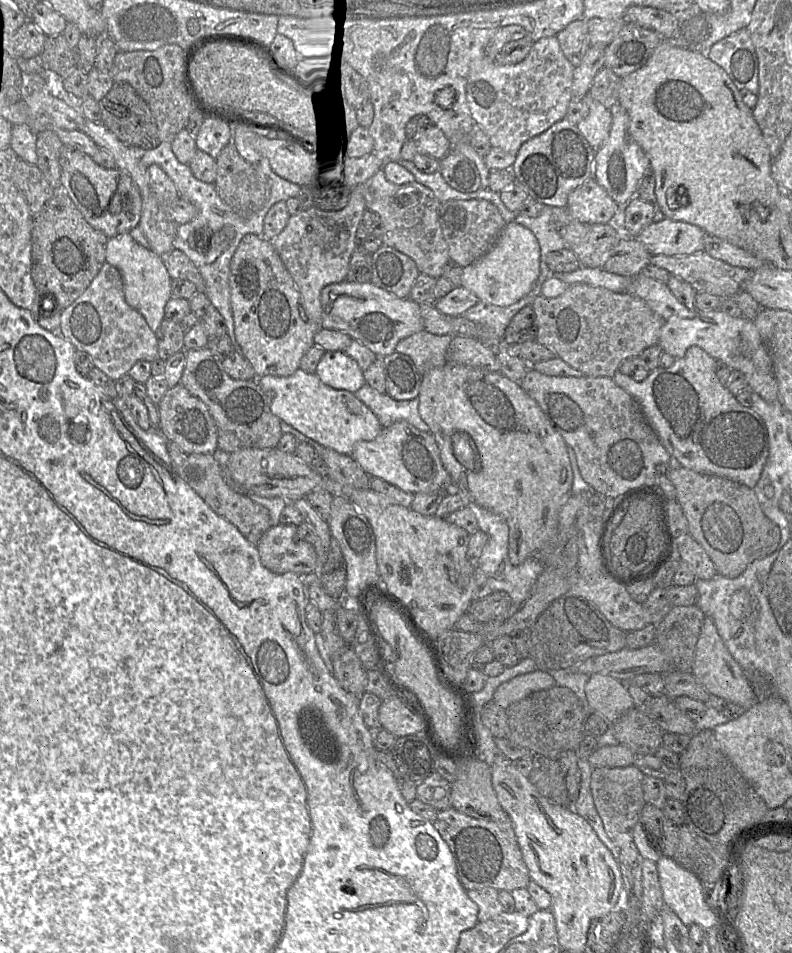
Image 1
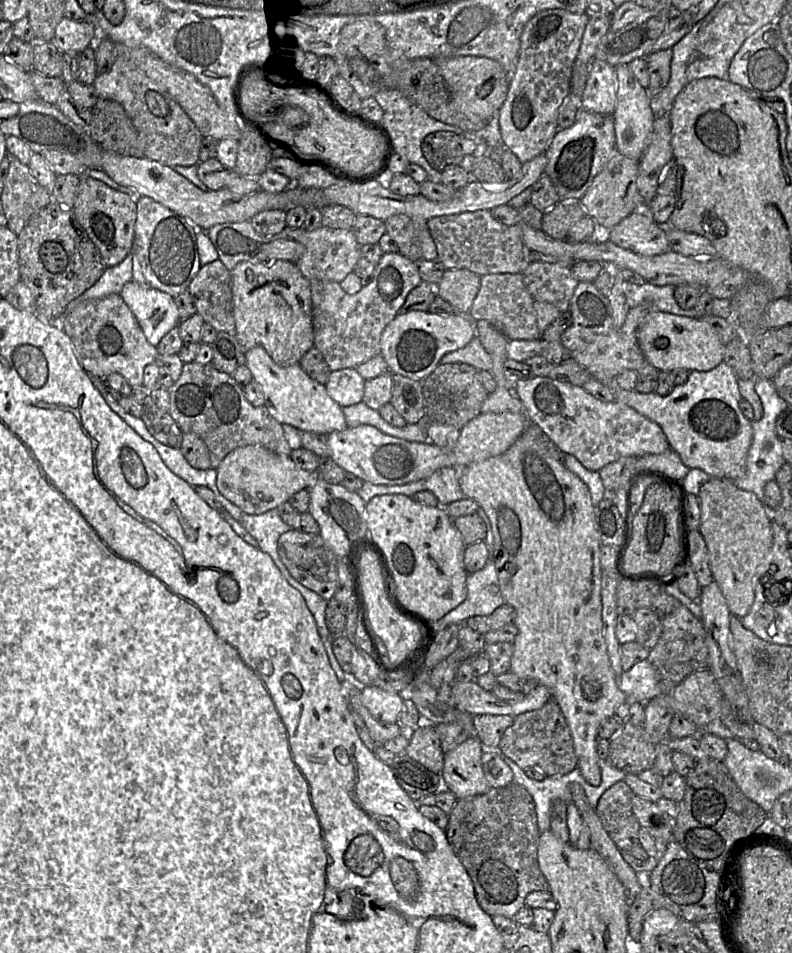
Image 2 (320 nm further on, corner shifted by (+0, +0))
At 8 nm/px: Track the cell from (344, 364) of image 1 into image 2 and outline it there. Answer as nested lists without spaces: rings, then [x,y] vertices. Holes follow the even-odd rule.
[[[355,368],[335,370],[325,384],[328,395],[342,408],[363,400],[365,379]]]

